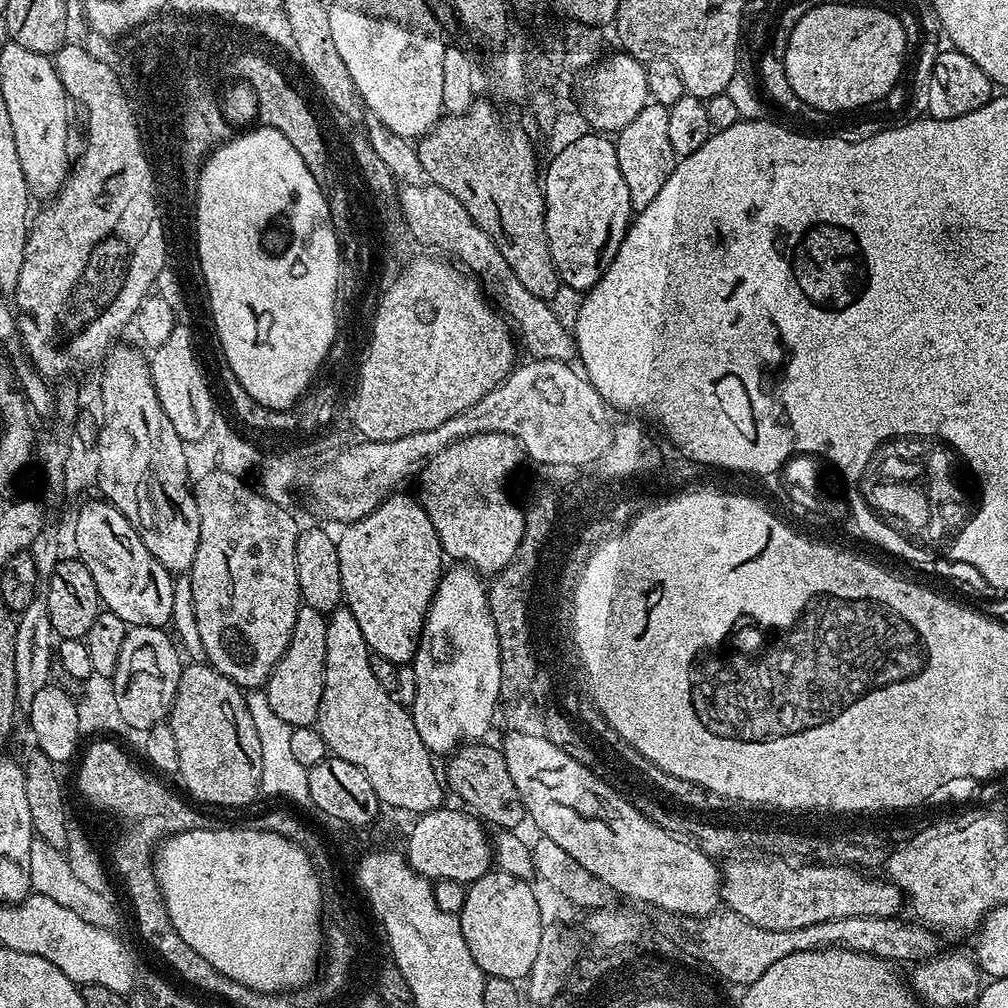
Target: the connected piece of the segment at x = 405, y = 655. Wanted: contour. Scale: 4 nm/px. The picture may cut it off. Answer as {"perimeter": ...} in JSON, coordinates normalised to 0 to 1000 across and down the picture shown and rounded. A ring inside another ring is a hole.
{"perimeter":[[[390,490],[384,492],[372,506],[367,510],[363,510],[363,514],[352,516],[351,519],[344,521],[344,523],[338,527],[341,529],[339,529],[338,532],[335,532],[335,535],[333,536],[333,545],[335,546],[335,565],[339,565],[339,585],[341,586],[340,598],[347,605],[347,609],[351,609],[351,614],[355,616],[355,622],[359,624],[359,633],[363,633],[366,644],[368,644],[372,650],[378,651],[379,653],[387,653],[387,657],[391,657],[394,661],[401,661],[410,654],[413,642],[416,640],[421,614],[424,612],[425,603],[432,593],[433,582],[436,581],[438,570],[437,556],[439,557],[441,551],[437,544],[437,535],[431,526],[431,518],[427,518],[427,514],[423,510],[421,503],[417,500],[416,495],[414,495],[412,491],[397,491],[398,490]]]}

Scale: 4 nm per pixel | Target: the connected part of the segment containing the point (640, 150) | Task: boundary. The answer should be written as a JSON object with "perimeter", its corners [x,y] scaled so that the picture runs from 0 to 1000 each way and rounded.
{"perimeter":[[[644,101],[640,107],[633,109],[629,121],[622,123],[616,131],[610,132],[609,142],[613,153],[613,169],[617,169],[621,188],[625,188],[625,200],[628,207],[634,208],[645,204],[645,200],[649,200],[649,196],[653,193],[653,188],[657,188],[661,177],[665,177],[665,173],[671,167],[673,156],[669,153],[669,145],[665,145],[664,118],[665,113],[661,105]]]}

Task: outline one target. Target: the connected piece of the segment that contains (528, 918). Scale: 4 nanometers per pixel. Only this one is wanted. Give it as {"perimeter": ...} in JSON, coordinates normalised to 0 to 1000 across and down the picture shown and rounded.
{"perimeter":[[[486,863],[463,878],[462,895],[455,907],[456,922],[462,938],[466,938],[466,950],[474,954],[481,969],[516,974],[526,966],[542,919],[536,906],[536,893],[528,879],[523,873],[495,863]]]}

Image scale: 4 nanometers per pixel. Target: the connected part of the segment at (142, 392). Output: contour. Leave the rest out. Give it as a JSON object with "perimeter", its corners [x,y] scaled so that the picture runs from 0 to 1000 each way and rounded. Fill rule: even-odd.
{"perimeter":[[[115,343],[108,348],[107,352],[101,358],[99,369],[99,405],[101,410],[101,420],[98,422],[96,438],[99,439],[99,475],[102,477],[104,496],[115,496],[116,506],[119,507],[126,516],[135,523],[136,530],[141,534],[141,538],[145,538],[145,546],[149,546],[149,550],[153,550],[153,554],[157,554],[157,558],[166,567],[172,569],[183,569],[188,566],[192,558],[192,550],[196,550],[196,530],[198,529],[198,515],[196,514],[196,502],[194,495],[188,483],[188,472],[187,476],[187,448],[184,437],[177,431],[177,427],[173,427],[173,419],[169,419],[169,415],[165,415],[165,407],[161,407],[161,399],[157,399],[157,391],[153,387],[153,379],[151,378],[150,364],[145,360],[145,353],[142,348],[134,349],[131,345],[119,345]]]}

